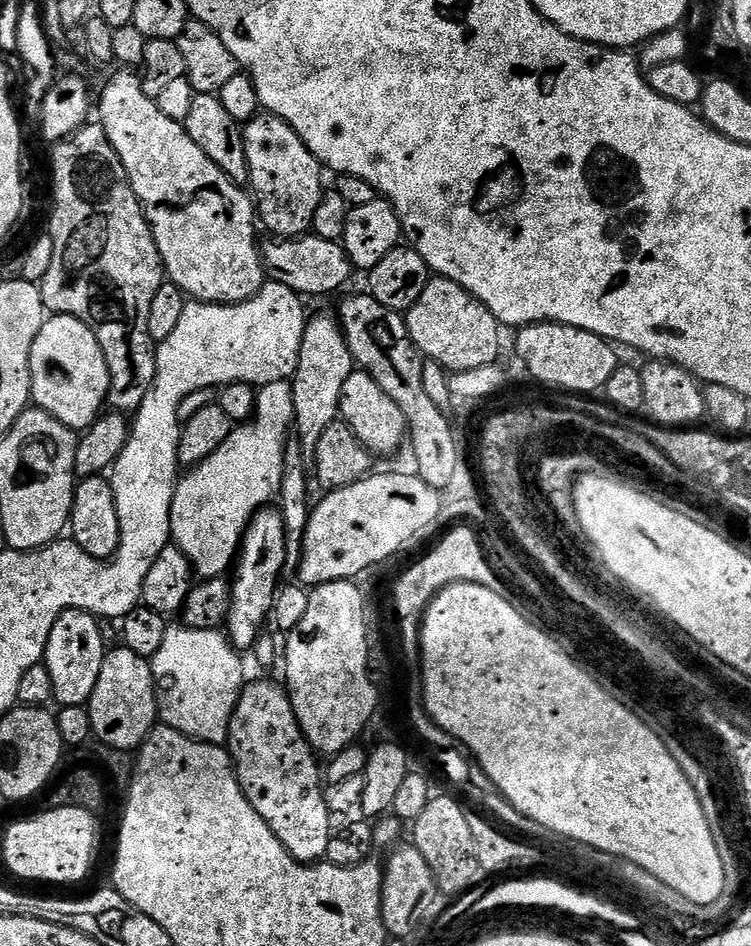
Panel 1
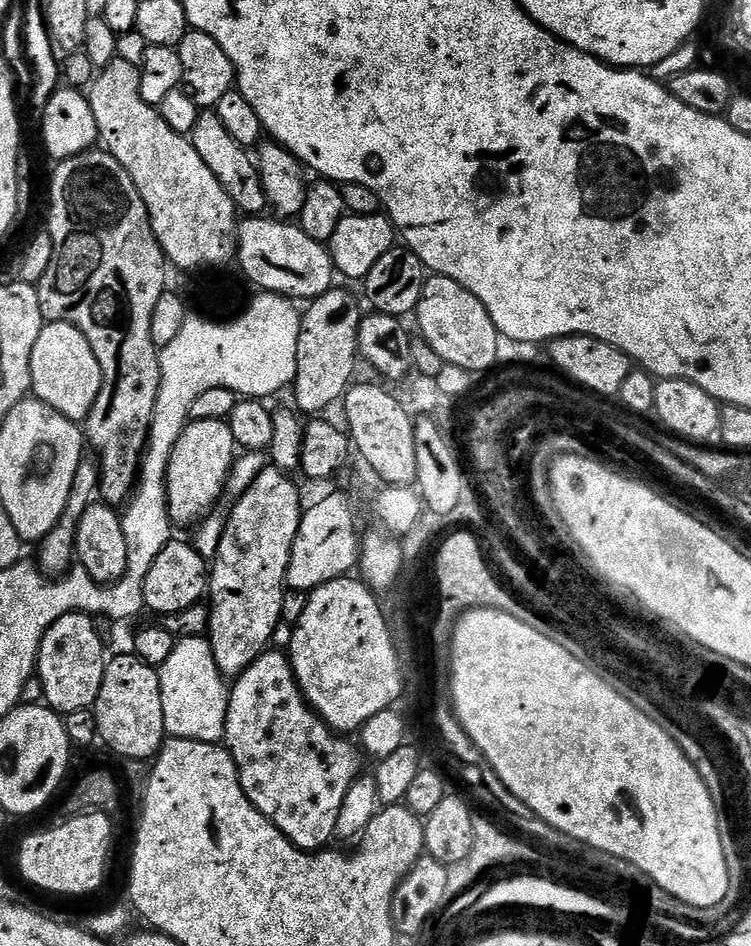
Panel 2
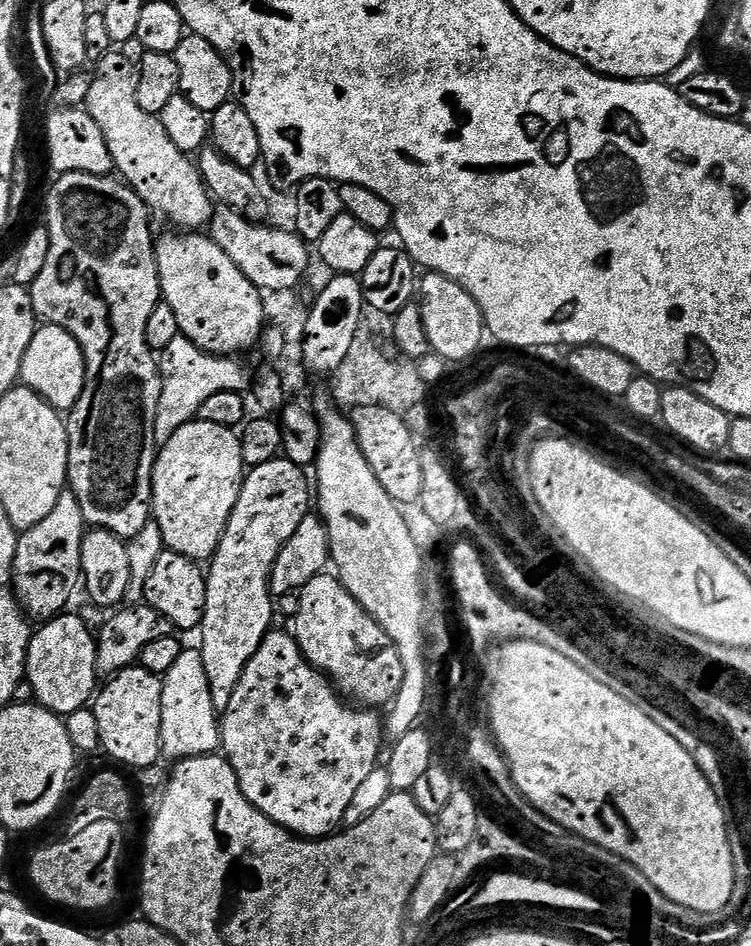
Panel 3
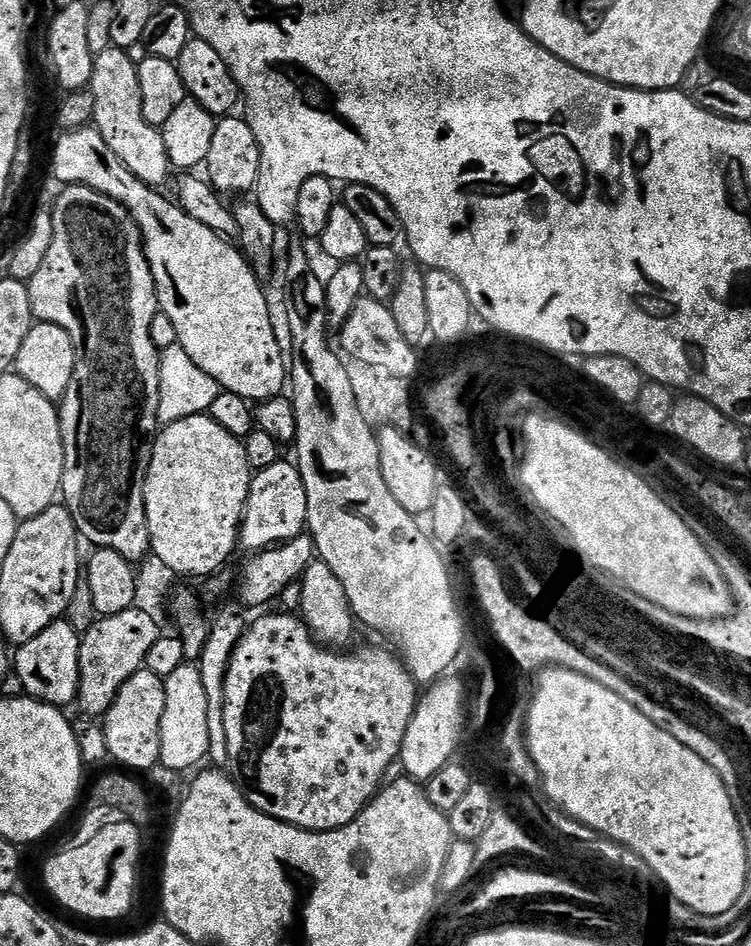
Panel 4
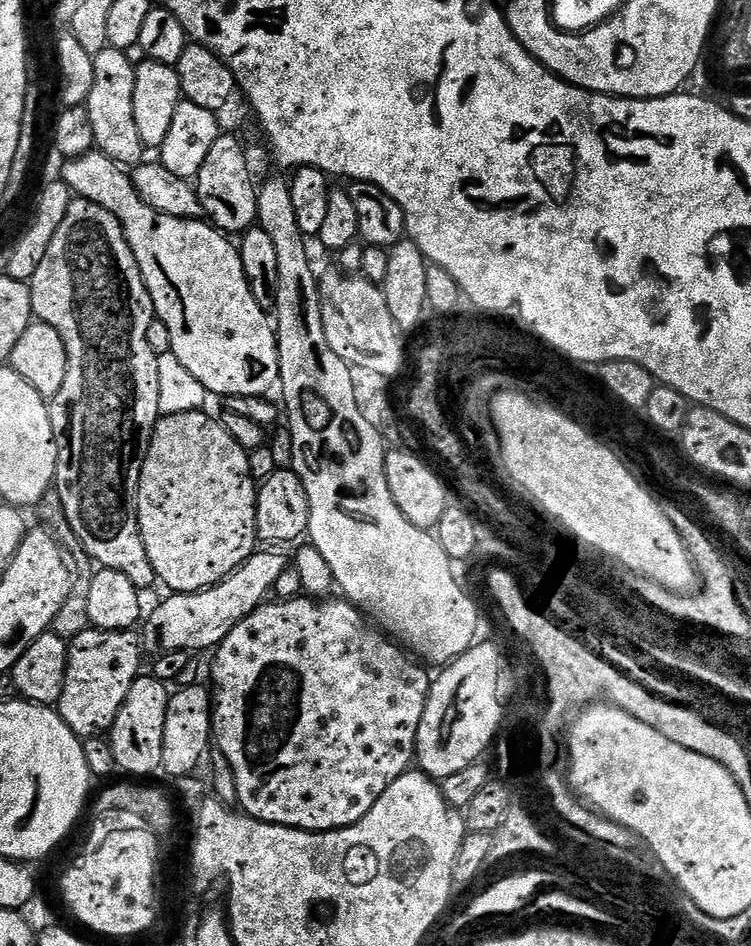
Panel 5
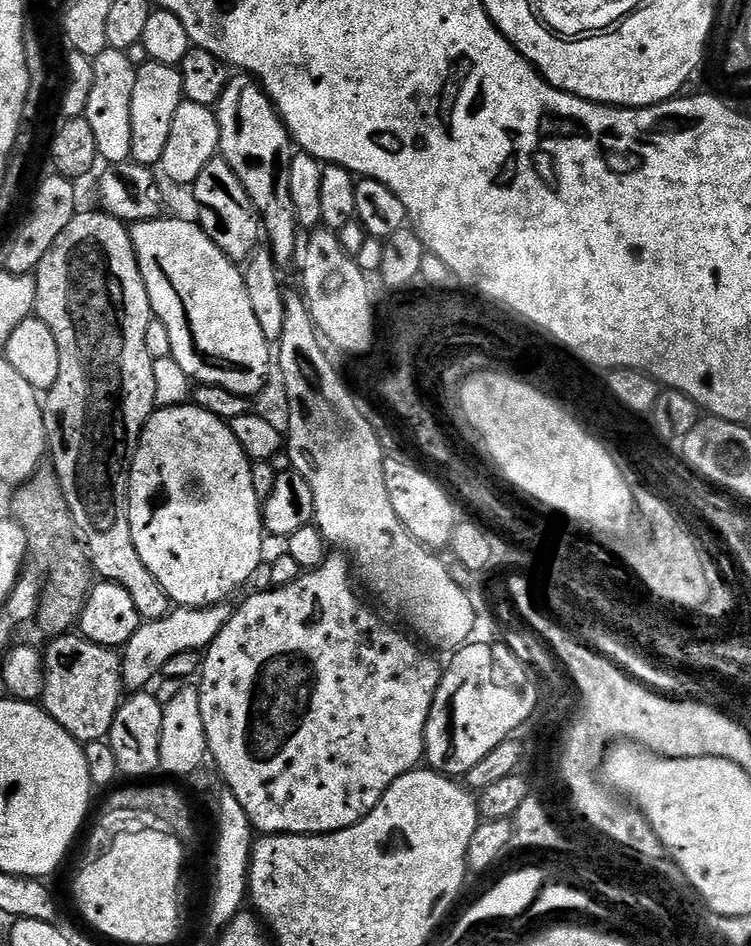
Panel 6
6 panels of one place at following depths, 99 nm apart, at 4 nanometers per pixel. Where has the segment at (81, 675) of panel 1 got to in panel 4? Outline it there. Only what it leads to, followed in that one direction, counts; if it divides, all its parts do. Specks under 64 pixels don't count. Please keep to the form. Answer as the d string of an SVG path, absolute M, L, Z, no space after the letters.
M67 619L55 620L38 638L19 645L14 652L14 673L22 678L27 695L43 704L65 706L80 695L80 637Z

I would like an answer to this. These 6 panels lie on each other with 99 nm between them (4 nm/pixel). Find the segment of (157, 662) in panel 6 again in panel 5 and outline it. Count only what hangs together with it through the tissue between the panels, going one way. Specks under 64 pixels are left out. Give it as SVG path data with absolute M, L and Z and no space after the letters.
M257 550L252 557L242 566L238 566L220 584L215 584L212 588L203 588L201 592L178 592L165 595L165 600L153 610L147 613L143 621L142 629L142 648L145 653L159 654L170 650L193 650L192 648L215 649L238 626L238 622L245 620L250 613L269 599L278 577L282 575L286 561L276 552L263 552Z

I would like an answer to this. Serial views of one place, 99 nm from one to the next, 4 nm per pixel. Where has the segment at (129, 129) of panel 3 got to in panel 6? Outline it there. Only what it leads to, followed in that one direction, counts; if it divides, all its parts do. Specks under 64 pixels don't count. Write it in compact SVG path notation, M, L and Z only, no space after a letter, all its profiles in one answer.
M108 47L92 60L94 82L90 102L86 102L83 117L88 120L97 143L97 154L105 165L127 164L132 160L130 102L134 98L134 78L137 65L130 62L127 52Z

